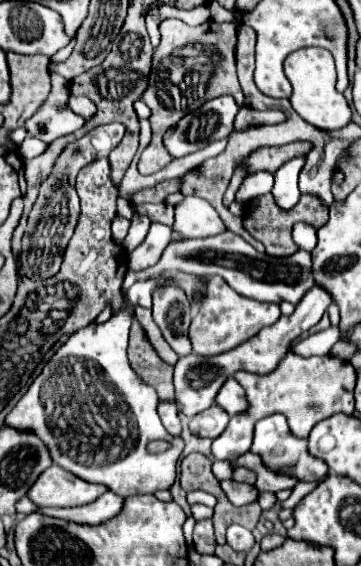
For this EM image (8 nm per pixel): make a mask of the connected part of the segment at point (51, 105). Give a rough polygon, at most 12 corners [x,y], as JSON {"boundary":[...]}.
{"boundary":[[54,75],[54,89],[28,133],[46,143],[84,127],[70,111],[68,81]]}

